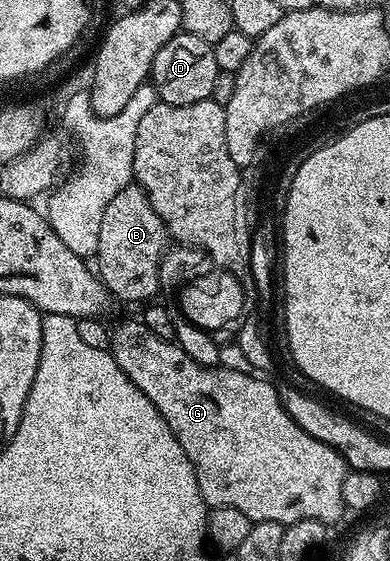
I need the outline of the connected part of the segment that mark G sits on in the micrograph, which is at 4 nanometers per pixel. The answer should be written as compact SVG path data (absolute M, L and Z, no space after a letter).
M143 320L118 323L112 334L110 353L128 379L148 397L148 404L158 408L166 424L170 424L194 468L198 488L209 507L238 508L238 512L252 523L285 524L307 518L332 524L340 510L345 509L342 500L342 480L346 473L344 458L334 448L314 440L314 436L298 428L280 403L280 390L272 387L267 377L234 371L219 364L198 364L190 360L175 341L154 336Z

